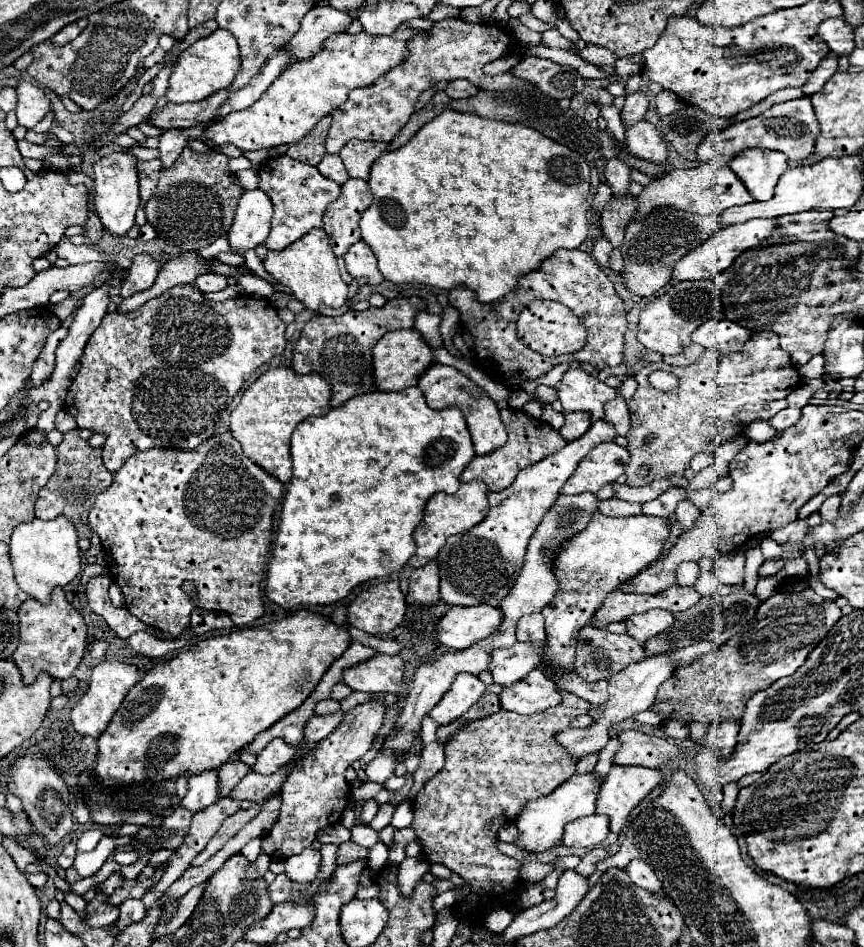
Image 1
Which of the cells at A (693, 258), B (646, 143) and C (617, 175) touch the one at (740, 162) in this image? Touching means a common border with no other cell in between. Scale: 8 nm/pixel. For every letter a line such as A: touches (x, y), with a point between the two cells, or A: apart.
A: apart
B: apart
C: apart

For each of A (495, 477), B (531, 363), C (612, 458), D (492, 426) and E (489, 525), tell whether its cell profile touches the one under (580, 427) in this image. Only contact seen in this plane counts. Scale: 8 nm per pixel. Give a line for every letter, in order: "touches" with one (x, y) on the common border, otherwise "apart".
A: touches (562, 436)
B: apart
C: apart
D: apart
E: touches (582, 435)

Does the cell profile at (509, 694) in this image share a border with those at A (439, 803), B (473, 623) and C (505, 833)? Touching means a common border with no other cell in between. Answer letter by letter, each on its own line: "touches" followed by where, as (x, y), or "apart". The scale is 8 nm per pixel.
A: touches (537, 712)
B: apart
C: apart

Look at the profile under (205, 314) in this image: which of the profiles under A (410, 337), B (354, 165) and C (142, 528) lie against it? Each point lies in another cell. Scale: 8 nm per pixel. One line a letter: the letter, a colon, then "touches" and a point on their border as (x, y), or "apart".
A: apart
B: apart
C: touches (164, 447)

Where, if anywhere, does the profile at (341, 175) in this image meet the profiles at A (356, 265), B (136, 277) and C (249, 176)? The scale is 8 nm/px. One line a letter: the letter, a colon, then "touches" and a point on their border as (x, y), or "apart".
A: apart
B: apart
C: apart

